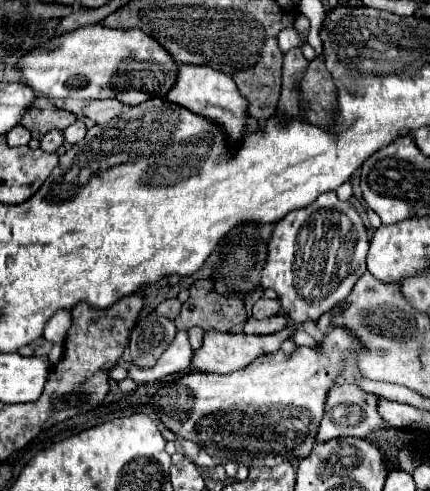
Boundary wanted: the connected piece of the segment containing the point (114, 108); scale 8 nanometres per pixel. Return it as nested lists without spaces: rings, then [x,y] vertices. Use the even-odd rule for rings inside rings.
[[[105,99],[105,101],[91,101],[87,103],[81,113],[85,117],[89,117],[93,123],[105,123],[105,121],[111,121],[113,117],[117,117],[127,105],[121,105],[119,101],[113,101],[113,99]]]

